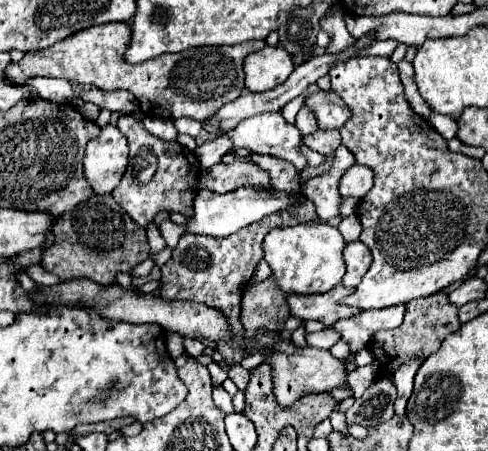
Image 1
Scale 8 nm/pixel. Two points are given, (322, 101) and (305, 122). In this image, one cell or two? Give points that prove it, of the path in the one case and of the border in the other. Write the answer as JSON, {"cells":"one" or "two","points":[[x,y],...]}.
{"cells":"two","points":[[306,105],[308,107],[312,107],[313,112],[316,116],[318,129]]}

